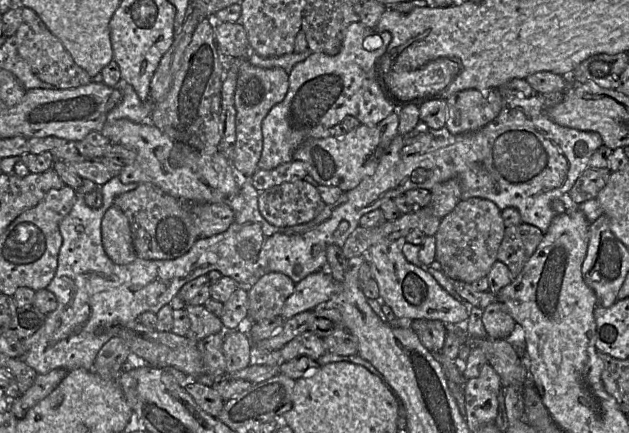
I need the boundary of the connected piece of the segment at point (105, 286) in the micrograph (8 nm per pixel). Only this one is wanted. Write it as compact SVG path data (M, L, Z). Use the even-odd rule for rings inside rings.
M564 92L535 93L528 98L504 97L497 118L477 131L458 135L451 134L446 127L434 130L420 121L411 132L398 134L392 140L372 176L362 180L356 188L343 192L335 203L326 205L312 221L300 225L277 227L270 224L259 211L260 191L253 186L250 179L242 178L239 192L229 201L235 214L231 226L222 233L199 238L186 254L176 259L147 260L136 257L129 264L117 265L103 248L101 222L105 212L118 195L136 189L141 183L123 184L118 176L111 178L101 186L102 205L99 208L87 206L85 194L76 192L71 211L59 223L62 245L55 276L46 288L55 295L58 305L53 312L47 314L44 324L33 335L22 340L25 353L21 359L37 374L45 374L58 368L67 372L78 368L92 370L100 349L111 339L109 328L135 321L147 311L157 314L163 306L176 303L180 289L200 275L218 270L222 275L232 277L238 284L253 285L265 274L280 272L296 284L311 273L327 269L327 246L335 244L342 248L359 226L359 220L364 214L379 209L384 202L404 195L409 190L431 190L436 184L453 178L460 182L461 201L474 197L483 198L495 203L501 211L515 208L523 222L536 226L545 233L556 215L551 207L552 202L568 194L577 179L590 167L593 153L603 145L598 133L564 127L547 116L547 109L563 99Z

